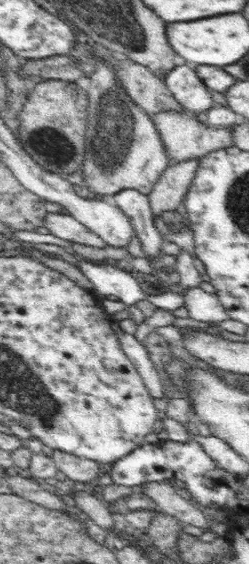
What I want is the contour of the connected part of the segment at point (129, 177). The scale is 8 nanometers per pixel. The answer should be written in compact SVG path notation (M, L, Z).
M97 62L95 72L90 76L87 96L86 146L81 167L85 186L93 193L109 198L125 189L135 189L148 196L170 165L155 123L127 95L124 86L117 81L111 63Z

